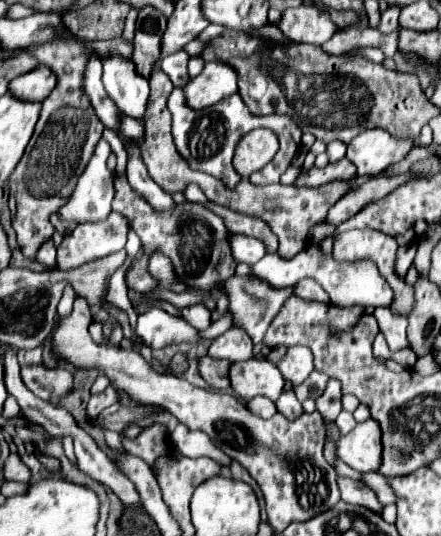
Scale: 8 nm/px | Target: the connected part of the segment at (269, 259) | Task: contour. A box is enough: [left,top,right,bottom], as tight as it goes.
[253,246,393,308]

